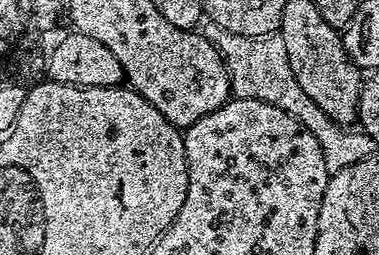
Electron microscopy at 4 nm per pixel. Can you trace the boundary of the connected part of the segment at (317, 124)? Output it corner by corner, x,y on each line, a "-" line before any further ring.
222,27
216,28
212,41
217,52
225,60
225,68
229,70
229,90
234,96
242,99
258,99
267,101
267,105
275,105
283,109
283,113
291,113
295,121
299,121
315,136
315,141
326,153
333,151
353,151
357,147
357,139
348,135
342,124
331,121
303,89
299,89
299,81
295,81
295,73
291,69
291,61
287,61
287,45
283,45
280,33
260,35
259,37
243,37
239,33
231,33

